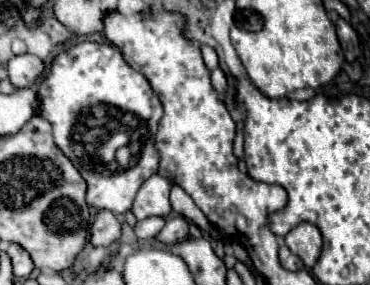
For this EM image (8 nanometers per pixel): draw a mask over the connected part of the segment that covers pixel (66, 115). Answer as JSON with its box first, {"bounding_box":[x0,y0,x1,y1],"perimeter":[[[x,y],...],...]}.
{"bounding_box":[38,41,162,215],"perimeter":[[[80,41],[54,57],[48,73],[38,85],[38,99],[40,115],[50,121],[56,145],[88,183],[88,205],[108,209],[116,215],[126,213],[132,207],[140,185],[158,171],[160,159],[158,151],[154,149],[154,139],[162,117],[162,105],[146,77],[132,69],[116,47],[108,43]]]}

